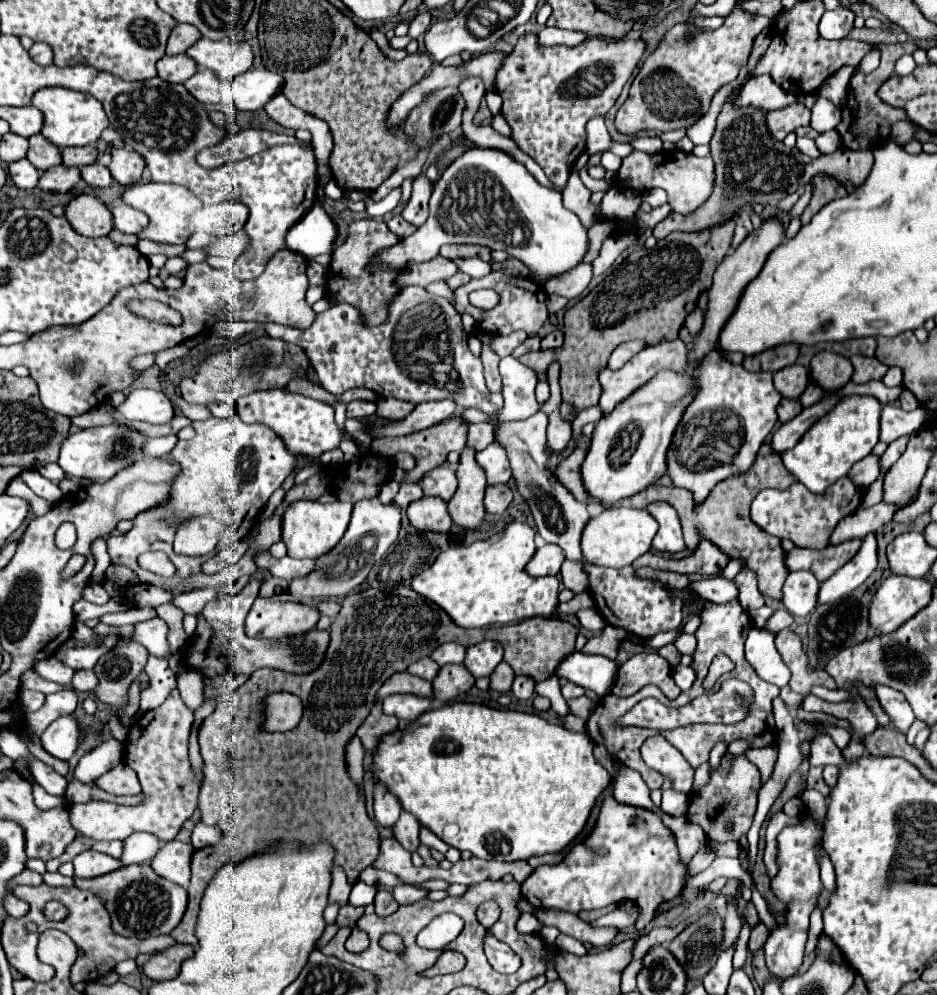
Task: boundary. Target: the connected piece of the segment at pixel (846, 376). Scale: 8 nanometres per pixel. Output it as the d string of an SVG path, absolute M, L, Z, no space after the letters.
M820 351L810 361L812 379L820 383L820 387L824 387L826 391L836 391L844 387L850 381L852 371L852 363L834 351Z

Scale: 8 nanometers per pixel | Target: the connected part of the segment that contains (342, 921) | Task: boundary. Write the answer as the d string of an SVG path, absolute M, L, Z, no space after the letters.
M344 905L338 913L336 923L340 927L356 927L356 919L360 919L364 913L364 907L354 907L354 905Z

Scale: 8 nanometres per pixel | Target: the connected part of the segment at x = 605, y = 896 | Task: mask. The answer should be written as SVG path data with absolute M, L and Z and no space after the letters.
M608 795L608 797L604 797L600 817L598 817L598 823L596 823L592 835L584 843L574 845L572 851L566 855L566 859L560 865L542 865L542 867L534 869L534 873L522 883L522 895L536 909L538 907L542 907L542 909L562 909L562 911L570 911L570 913L602 909L610 903L620 903L620 901L628 899L628 901L634 901L636 905L640 905L640 909L644 911L644 915L642 915L644 921L638 923L638 931L642 931L644 925L652 921L652 911L660 903L680 895L688 877L704 871L706 867L710 867L714 857L716 855L710 849L704 847L694 855L690 865L684 865L678 857L678 849L676 849L676 843L674 843L674 837L672 837L670 829L664 827L664 823L658 819L658 815L654 815L646 809L640 809L640 807L622 805L614 797Z

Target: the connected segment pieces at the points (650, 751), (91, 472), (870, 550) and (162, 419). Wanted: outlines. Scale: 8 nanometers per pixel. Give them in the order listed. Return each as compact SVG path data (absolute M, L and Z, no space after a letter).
M660 735L644 743L642 759L648 763L648 767L672 777L674 787L678 791L684 791L684 793L692 791L692 781L694 781L692 765L682 757L680 751L676 751L676 747L672 747Z
M106 425L106 427L94 427L94 429L82 429L74 435L68 435L64 443L60 445L60 459L58 465L64 469L64 473L86 477L92 481L106 481L116 475L116 471L128 467L130 463L142 459L142 445L146 437L120 425Z
M868 533L862 541L860 551L844 565L832 579L824 581L820 585L818 603L832 603L836 599L842 599L844 595L850 595L856 587L860 587L878 567L878 543L876 535Z
M134 389L128 393L126 401L118 407L118 413L130 421L144 423L168 423L174 417L172 403L162 391L152 389Z

